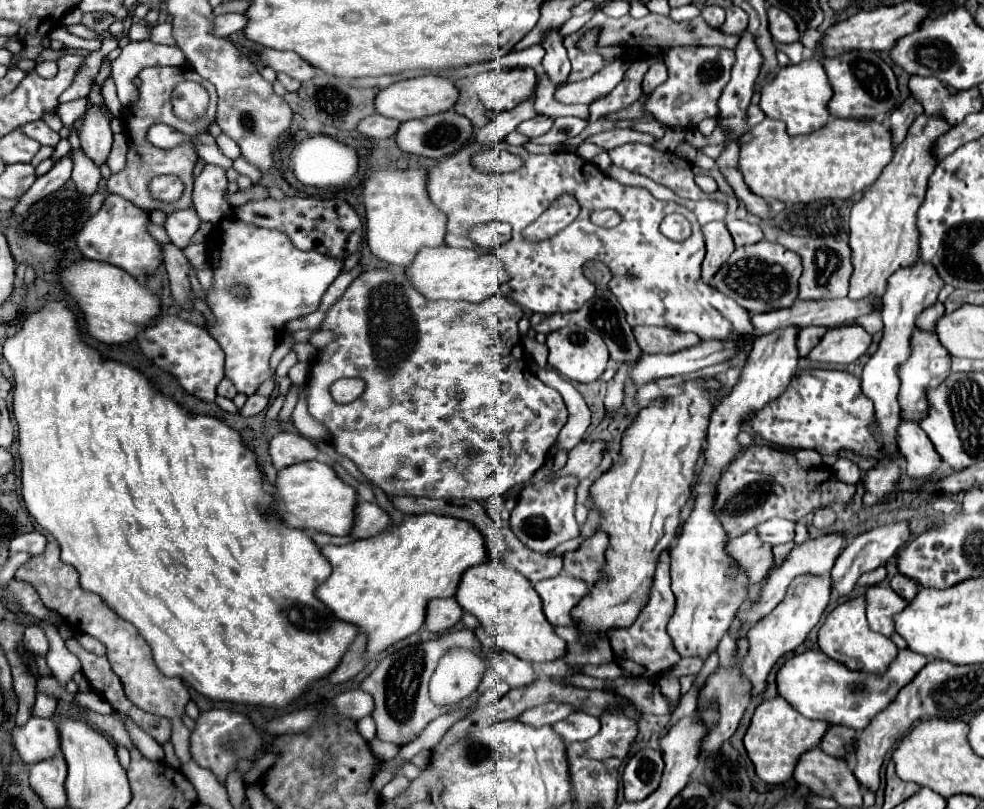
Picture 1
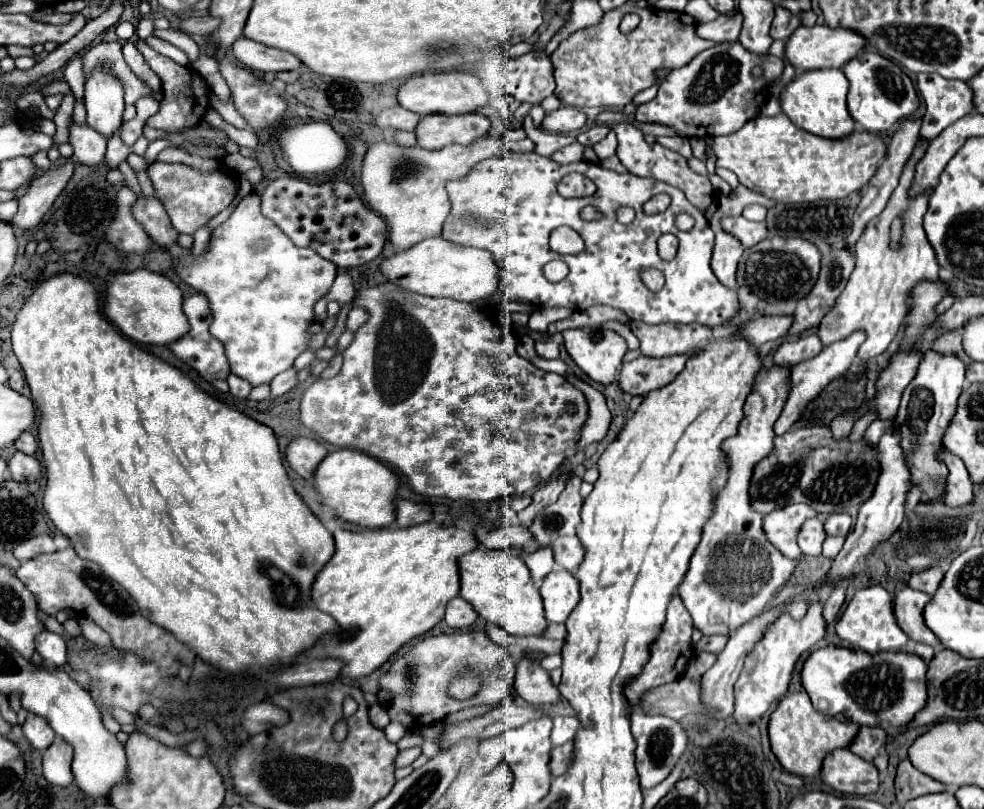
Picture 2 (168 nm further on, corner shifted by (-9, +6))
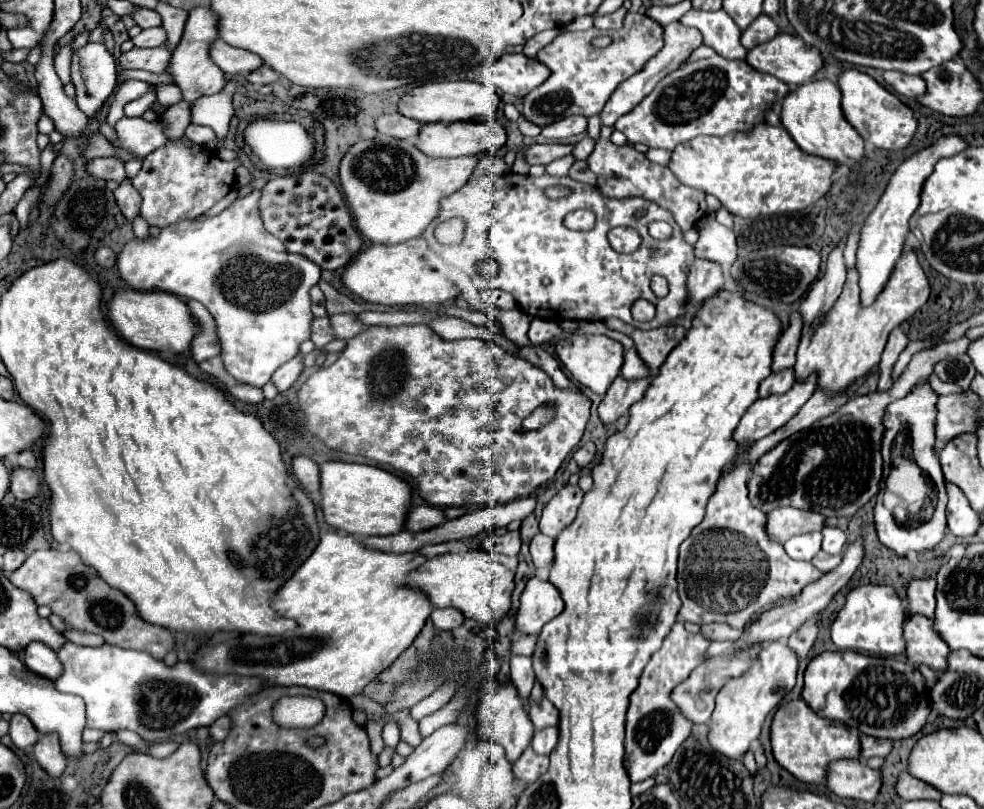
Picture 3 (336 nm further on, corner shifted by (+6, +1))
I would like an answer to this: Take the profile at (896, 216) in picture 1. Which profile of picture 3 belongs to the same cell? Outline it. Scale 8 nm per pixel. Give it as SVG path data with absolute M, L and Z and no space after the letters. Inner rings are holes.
M913 250L905 252L899 258L895 272L891 274L891 280L887 282L885 290L867 308L859 304L857 270L851 268L847 274L845 288L839 300L835 302L833 310L819 324L815 324L813 330L807 330L805 336L801 338L801 344L797 350L797 362L795 362L795 382L807 380L811 374L815 374L817 390L821 390L829 398L841 396L859 378L869 374L871 368L879 364L889 332L895 326L899 326L905 318L909 318L917 308L921 308L927 302L927 298L929 298L927 276L921 270Z

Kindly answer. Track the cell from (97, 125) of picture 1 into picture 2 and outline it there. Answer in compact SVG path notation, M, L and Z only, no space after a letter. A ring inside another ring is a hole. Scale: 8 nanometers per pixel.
M96 69L86 81L86 113L88 125L110 139L122 125L124 91L118 79Z

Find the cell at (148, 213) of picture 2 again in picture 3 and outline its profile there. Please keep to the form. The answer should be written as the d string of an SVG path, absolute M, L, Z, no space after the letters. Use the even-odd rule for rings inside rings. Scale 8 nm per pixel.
M125 178L125 180L119 184L119 188L115 190L115 198L117 198L117 204L119 204L123 216L125 216L129 222L133 222L133 218L139 214L141 196L139 196L139 192L131 186L131 180L129 180L129 178Z

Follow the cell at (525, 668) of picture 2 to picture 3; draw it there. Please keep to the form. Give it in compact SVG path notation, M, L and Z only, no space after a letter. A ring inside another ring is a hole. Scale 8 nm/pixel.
M543 698L537 704L531 700L529 718L535 724L535 730L543 730L543 728L549 728L549 726L555 726L555 728L559 726L559 712L547 698Z

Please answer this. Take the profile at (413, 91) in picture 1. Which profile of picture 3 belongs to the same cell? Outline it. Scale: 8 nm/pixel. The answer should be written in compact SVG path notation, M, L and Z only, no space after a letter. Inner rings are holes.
M433 80L417 86L407 92L399 102L399 112L403 116L427 122L457 122L457 120L471 120L477 116L493 114L499 108L499 94L495 88L469 80Z

